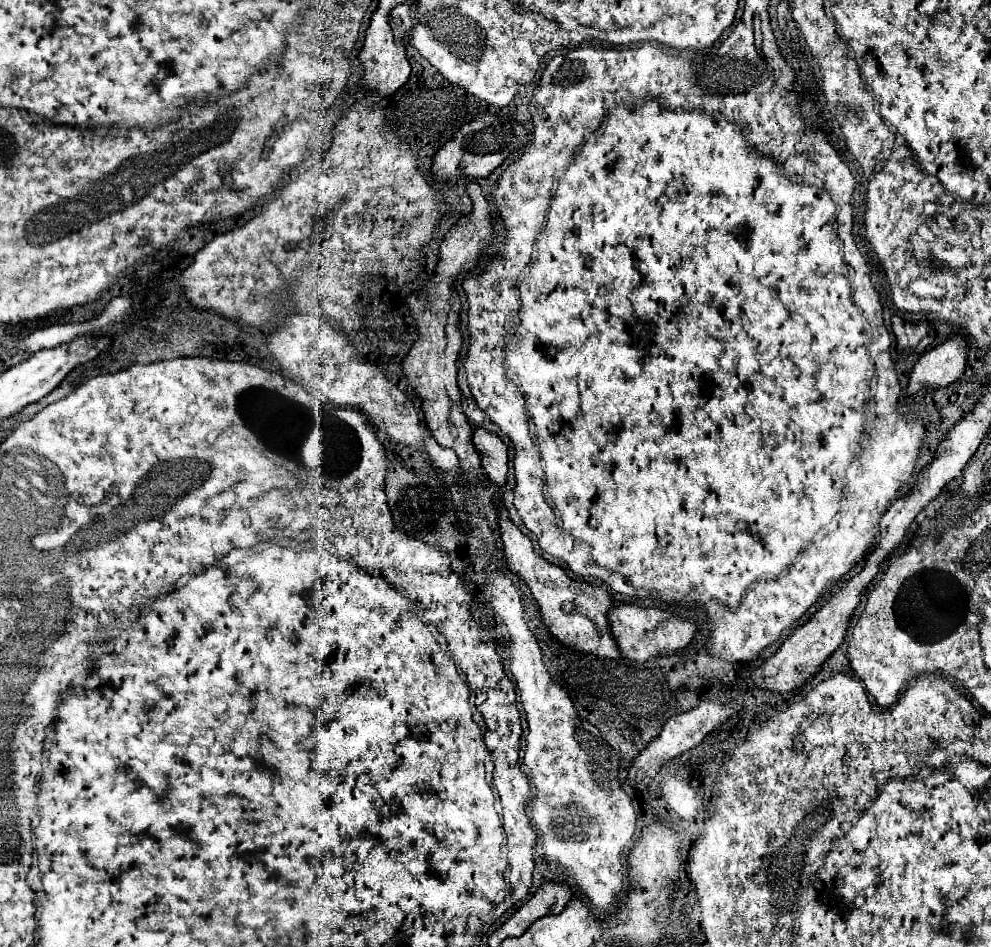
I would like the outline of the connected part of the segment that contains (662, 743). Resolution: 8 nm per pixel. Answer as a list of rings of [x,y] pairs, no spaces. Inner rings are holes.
[[[702,702],[700,706],[696,706],[694,710],[690,712],[682,712],[682,714],[676,714],[672,718],[668,718],[668,722],[664,724],[662,732],[658,738],[654,738],[634,760],[632,760],[632,766],[628,770],[628,782],[634,790],[638,792],[644,792],[650,782],[654,780],[654,776],[660,772],[660,768],[664,766],[664,762],[672,760],[674,756],[694,748],[700,744],[700,740],[712,732],[716,726],[720,726],[728,716],[730,716],[730,704],[720,704],[720,702]]]

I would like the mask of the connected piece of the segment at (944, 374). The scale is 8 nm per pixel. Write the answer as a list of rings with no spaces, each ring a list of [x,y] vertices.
[[[960,334],[924,352],[912,370],[908,394],[916,394],[922,388],[950,386],[964,374],[966,358],[968,358],[968,340]]]

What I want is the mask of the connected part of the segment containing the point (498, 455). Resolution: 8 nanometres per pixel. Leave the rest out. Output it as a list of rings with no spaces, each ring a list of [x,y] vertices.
[[[476,428],[472,434],[472,442],[476,452],[482,458],[482,468],[486,476],[498,484],[506,484],[506,472],[508,472],[508,448],[506,444],[492,432],[484,428]]]

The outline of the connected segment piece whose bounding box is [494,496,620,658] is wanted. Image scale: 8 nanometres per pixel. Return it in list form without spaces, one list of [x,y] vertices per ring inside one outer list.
[[[496,496],[494,504],[500,512],[498,526],[500,526],[502,542],[504,542],[506,566],[512,572],[516,572],[532,590],[532,596],[540,604],[542,618],[546,622],[548,630],[554,636],[558,636],[560,642],[570,644],[570,646],[578,648],[580,652],[588,652],[598,658],[620,658],[620,650],[616,646],[616,640],[610,634],[610,626],[608,626],[608,618],[606,618],[606,612],[610,610],[610,594],[604,588],[594,588],[586,582],[572,580],[564,568],[550,564],[548,560],[538,556],[532,548],[530,538],[524,536],[520,532],[520,528],[514,526],[512,520],[508,518],[508,512],[506,512],[500,496]]]

